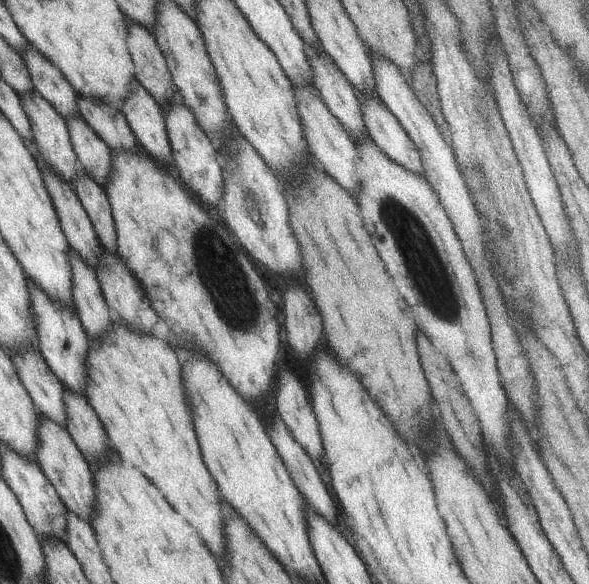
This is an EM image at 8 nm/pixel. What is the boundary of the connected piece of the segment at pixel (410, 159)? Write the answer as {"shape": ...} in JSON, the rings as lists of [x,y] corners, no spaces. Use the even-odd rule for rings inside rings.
{"shape":[[[357,92],[362,110],[366,134],[394,162],[408,171],[423,175],[422,160],[411,137],[405,132],[396,116],[385,106],[379,96],[363,95]]]}

